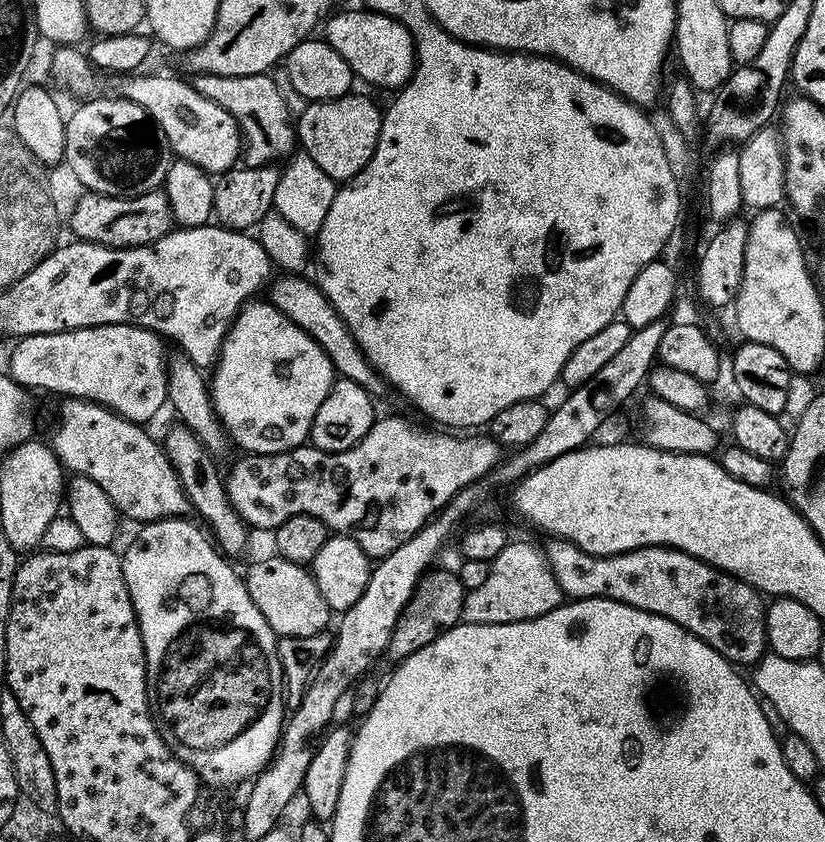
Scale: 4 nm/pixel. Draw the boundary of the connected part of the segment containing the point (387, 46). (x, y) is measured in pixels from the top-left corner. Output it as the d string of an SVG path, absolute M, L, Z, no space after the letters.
M371 10L363 11L329 15L322 24L323 39L334 46L342 58L346 58L359 79L361 76L368 84L399 90L411 80L416 70L416 45L412 42L412 35L392 16L383 16Z

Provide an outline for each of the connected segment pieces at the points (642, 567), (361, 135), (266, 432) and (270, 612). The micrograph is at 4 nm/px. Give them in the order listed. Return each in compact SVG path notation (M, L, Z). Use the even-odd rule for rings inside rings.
M549 539L546 551L568 598L617 600L678 622L737 666L754 666L766 655L766 600L746 582L679 548L639 548L617 556L591 556L568 540Z
M356 95L305 103L304 113L294 124L299 147L337 182L352 180L363 170L380 137L381 105L376 105L368 96Z
M249 302L227 325L224 342L210 372L210 391L216 417L224 425L225 433L244 448L245 453L265 456L275 452L291 452L311 437L314 414L318 406L330 394L334 369L332 359L324 353L324 347L306 330L302 330L290 318L286 318L270 302Z
M271 554L265 560L252 564L246 572L246 583L250 598L254 598L254 606L262 610L262 618L271 626L277 637L293 636L306 638L310 634L318 634L329 626L328 619L334 616L326 598L322 598L322 590L318 590L318 582L312 577L305 565L290 562L279 554Z

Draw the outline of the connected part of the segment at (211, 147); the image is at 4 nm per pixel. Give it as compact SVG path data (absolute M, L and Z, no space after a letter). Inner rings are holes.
M144 74L121 75L120 85L114 88L115 95L147 110L179 159L189 160L209 174L219 174L237 167L239 160L236 159L242 156L242 137L239 124L229 112L222 110L218 102L210 102L210 98L198 94L187 79L140 75Z

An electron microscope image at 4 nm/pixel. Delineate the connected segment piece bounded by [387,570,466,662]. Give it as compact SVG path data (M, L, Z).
M429 571L421 576L420 583L417 584L410 602L402 610L398 622L392 631L392 637L388 643L387 655L393 656L393 661L404 660L410 654L422 650L430 642L438 639L443 632L456 627L461 623L464 595L466 589L464 583L460 581L459 575L452 572Z

